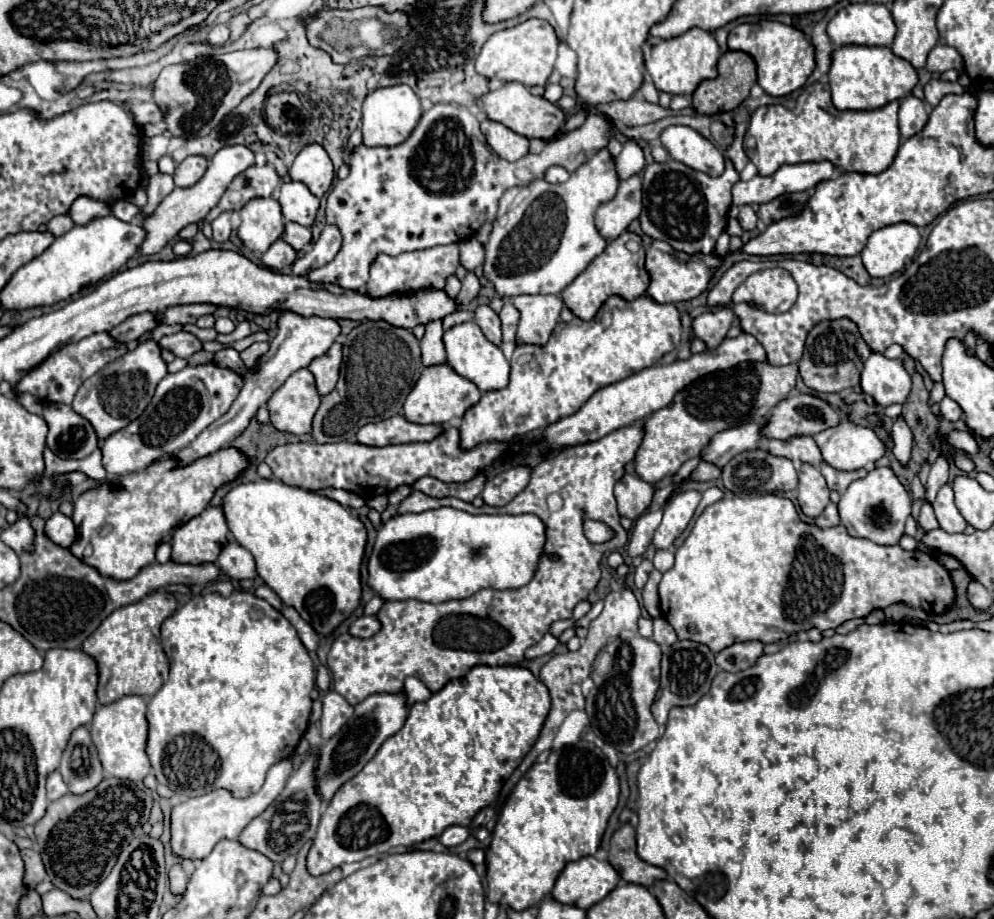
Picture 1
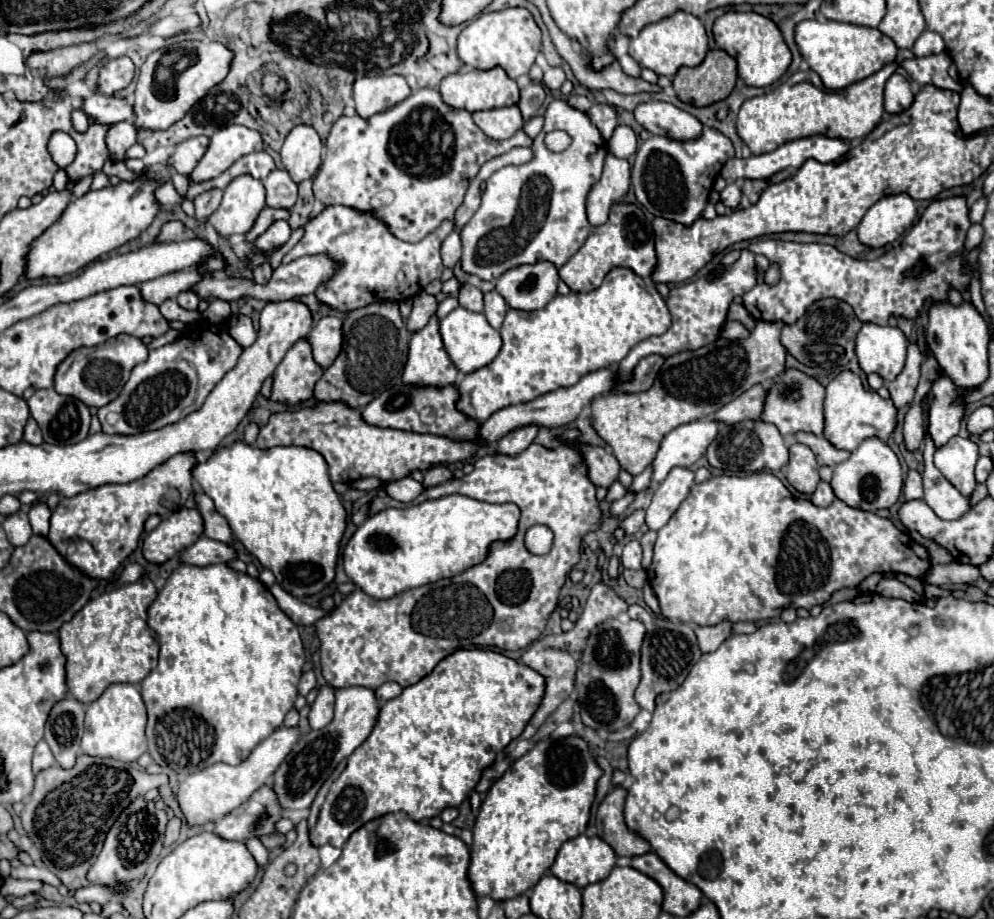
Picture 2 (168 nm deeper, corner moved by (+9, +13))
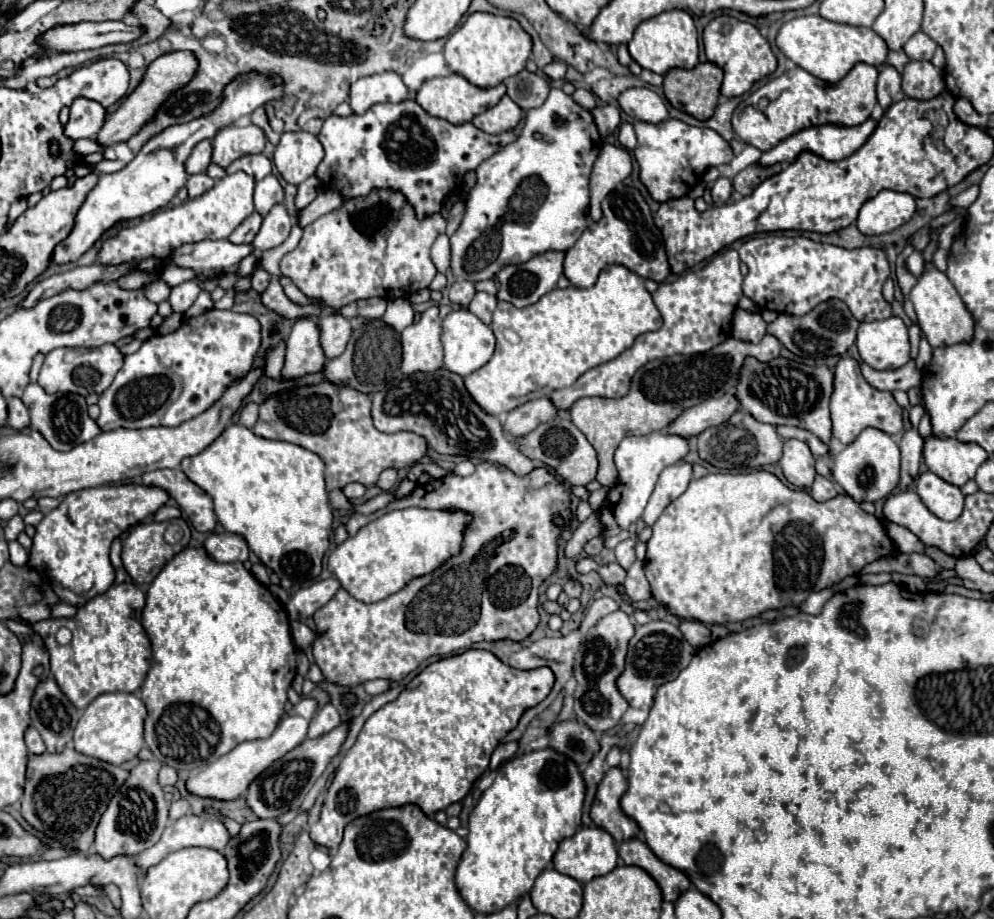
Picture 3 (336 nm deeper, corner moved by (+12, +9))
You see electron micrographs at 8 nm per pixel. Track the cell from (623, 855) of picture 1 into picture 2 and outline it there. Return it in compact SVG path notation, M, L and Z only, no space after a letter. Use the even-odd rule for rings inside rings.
M614 786L610 794L602 800L596 814L598 836L606 840L618 856L638 856L650 850L650 844L636 832L632 832L624 822L624 802L626 790L622 786Z

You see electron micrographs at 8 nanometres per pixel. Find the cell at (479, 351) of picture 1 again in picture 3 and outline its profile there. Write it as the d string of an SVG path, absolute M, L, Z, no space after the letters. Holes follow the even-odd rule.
M467 308L461 310L451 310L447 318L443 320L443 332L441 332L441 342L445 348L445 368L459 374L467 376L481 366L485 366L495 350L495 334L489 326L485 326L475 314L471 314Z

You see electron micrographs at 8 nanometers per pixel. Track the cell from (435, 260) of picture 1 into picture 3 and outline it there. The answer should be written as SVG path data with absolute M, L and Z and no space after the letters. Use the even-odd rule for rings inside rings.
M373 190L367 198L345 200L337 210L303 228L299 246L281 260L281 274L289 276L309 298L319 298L333 308L373 296L387 300L407 298L427 288L435 278L437 270L429 250L439 234L445 234L445 218L441 214L419 222L403 194Z

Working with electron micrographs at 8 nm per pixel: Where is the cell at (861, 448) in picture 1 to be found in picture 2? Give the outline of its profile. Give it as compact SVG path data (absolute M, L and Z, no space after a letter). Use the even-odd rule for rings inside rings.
M842 370L830 384L826 386L826 400L824 400L824 416L826 416L826 428L824 436L842 450L856 450L858 444L870 436L878 436L884 442L890 442L892 432L896 430L896 406L888 398L880 398L876 390L866 390L860 376Z

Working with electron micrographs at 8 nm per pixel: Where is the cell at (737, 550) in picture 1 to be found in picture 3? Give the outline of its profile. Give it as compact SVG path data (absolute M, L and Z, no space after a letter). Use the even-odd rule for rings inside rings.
M755 470L749 474L707 474L699 480L691 480L687 492L681 494L675 502L671 502L653 526L653 536L647 542L645 574L647 574L647 580L651 584L651 594L661 608L665 608L669 614L673 614L681 620L697 620L697 622L703 622L707 626L713 626L713 624L741 622L741 620L747 620L753 616L761 616L763 612L773 610L773 608L801 606L809 598L809 594L831 588L847 576L857 576L863 566L867 566L879 558L889 558L889 556L897 556L897 546L887 536L883 522L877 516L863 512L861 506L853 498L849 498L847 494L839 494L827 502L815 502L809 492L791 490L771 472Z

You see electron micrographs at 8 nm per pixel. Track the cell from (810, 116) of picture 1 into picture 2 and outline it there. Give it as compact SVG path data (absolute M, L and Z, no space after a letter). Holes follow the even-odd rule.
M886 64L882 70L866 76L864 80L858 80L842 90L826 90L812 72L812 78L804 76L804 80L796 82L784 82L778 88L774 88L768 94L748 98L738 112L736 128L744 144L752 150L752 154L766 154L776 150L780 144L806 138L814 134L826 134L832 138L844 138L844 140L856 140L874 126L884 116L884 84L886 80L896 72L896 64Z

